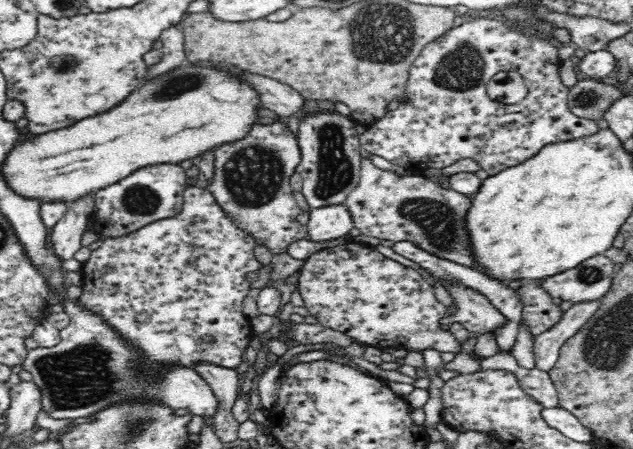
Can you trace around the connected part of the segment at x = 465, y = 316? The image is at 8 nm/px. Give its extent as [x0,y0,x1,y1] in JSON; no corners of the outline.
[440,281,504,337]

